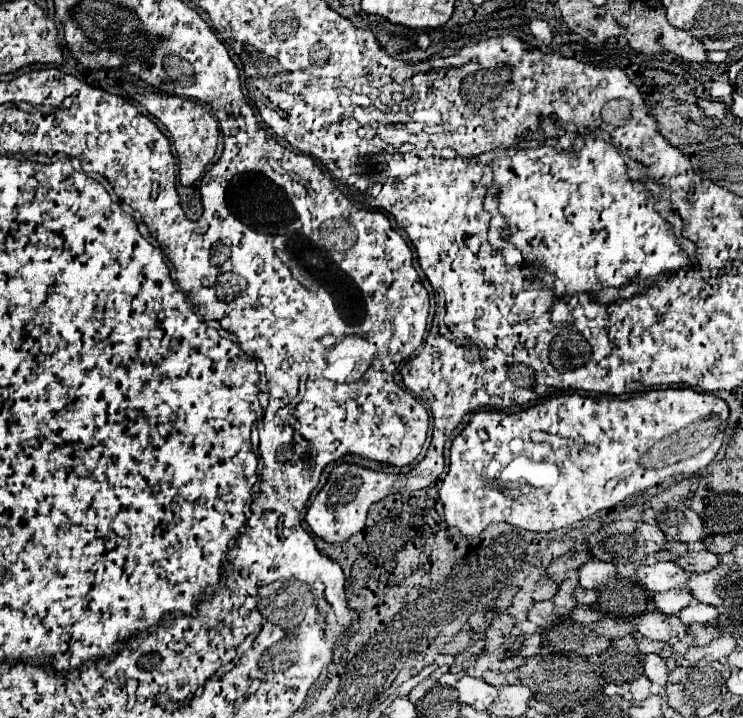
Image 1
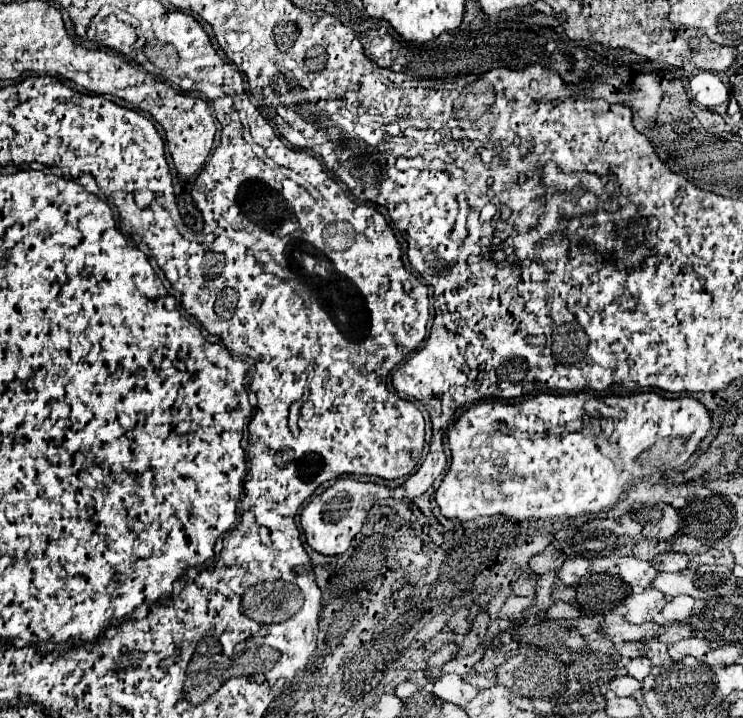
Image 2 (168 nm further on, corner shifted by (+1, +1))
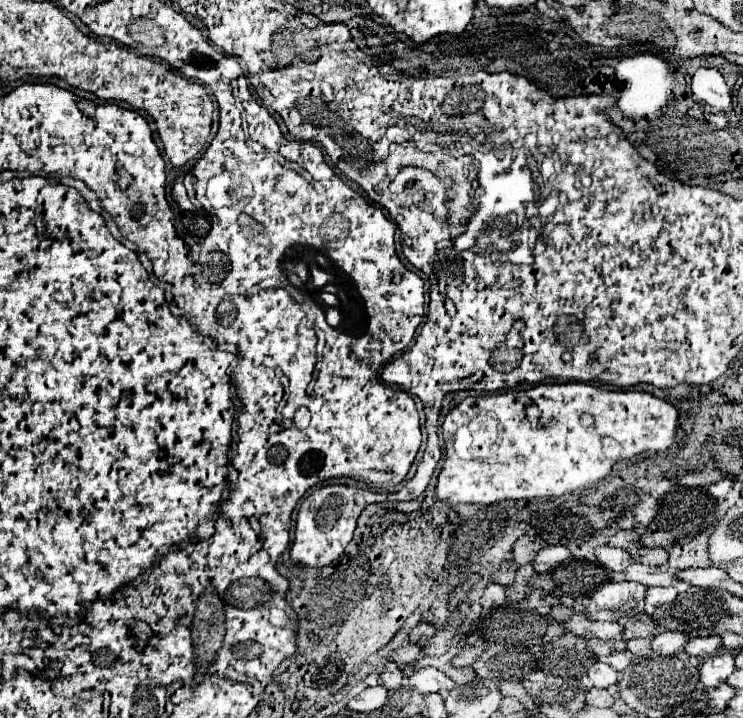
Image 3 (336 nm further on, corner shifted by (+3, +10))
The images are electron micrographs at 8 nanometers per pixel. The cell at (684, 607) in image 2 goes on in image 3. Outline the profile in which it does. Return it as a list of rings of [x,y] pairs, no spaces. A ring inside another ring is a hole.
[[[673,586],[669,587],[650,587],[647,591],[645,602],[652,606],[654,610],[658,606],[663,604],[669,604],[676,600],[678,595],[677,590]]]

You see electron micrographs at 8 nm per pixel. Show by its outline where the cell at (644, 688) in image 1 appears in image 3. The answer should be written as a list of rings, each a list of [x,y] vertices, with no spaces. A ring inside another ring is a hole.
[[[593,662],[593,666],[580,678],[581,684],[588,689],[591,688],[611,688],[619,680],[619,672],[613,670],[609,664]]]

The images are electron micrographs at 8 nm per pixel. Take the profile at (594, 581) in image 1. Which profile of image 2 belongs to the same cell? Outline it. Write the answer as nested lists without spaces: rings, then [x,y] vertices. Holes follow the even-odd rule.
[[[567,559],[559,571],[557,571],[557,579],[565,585],[575,585],[579,583],[585,575],[589,573],[589,561],[587,559]]]

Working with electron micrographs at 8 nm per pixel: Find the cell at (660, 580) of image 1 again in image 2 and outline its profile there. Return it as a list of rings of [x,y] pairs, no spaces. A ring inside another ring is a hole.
[[[623,557],[617,561],[619,575],[623,577],[625,583],[637,585],[637,587],[649,587],[653,577],[657,575],[655,567],[649,561],[641,561],[635,557]]]

